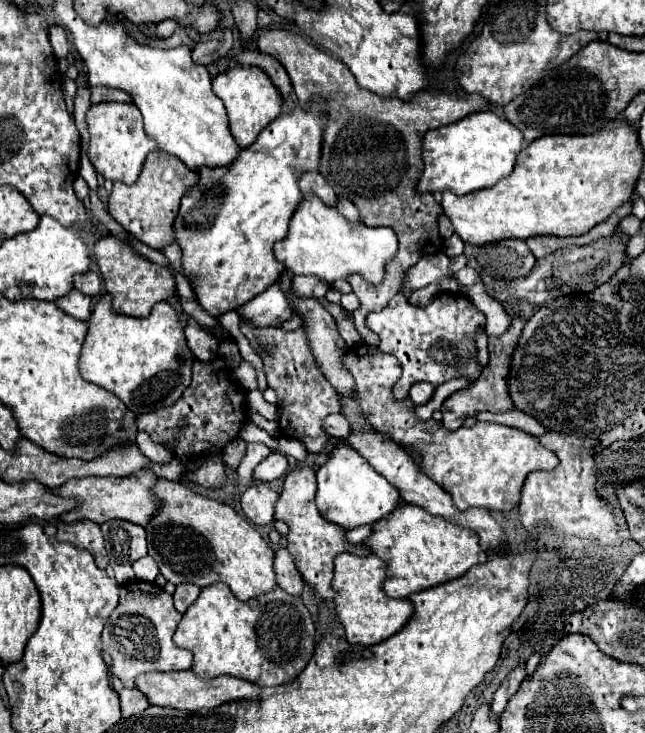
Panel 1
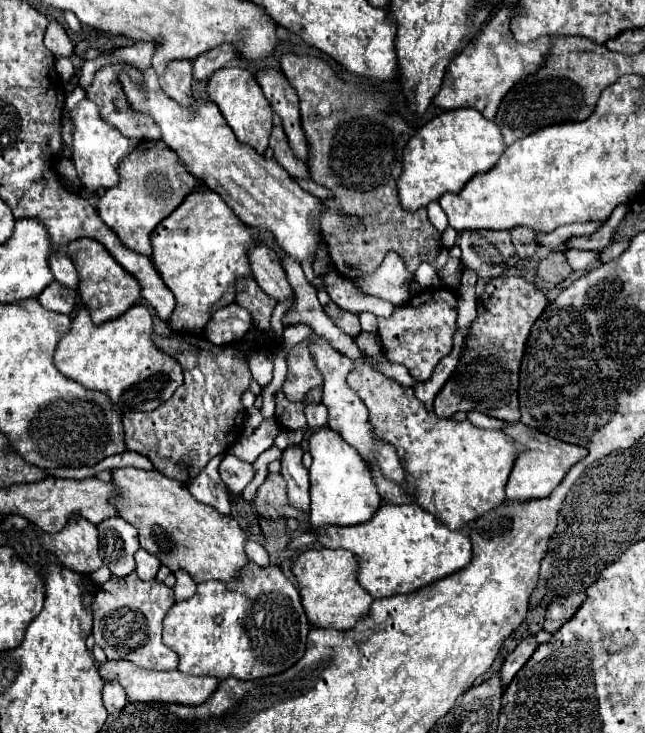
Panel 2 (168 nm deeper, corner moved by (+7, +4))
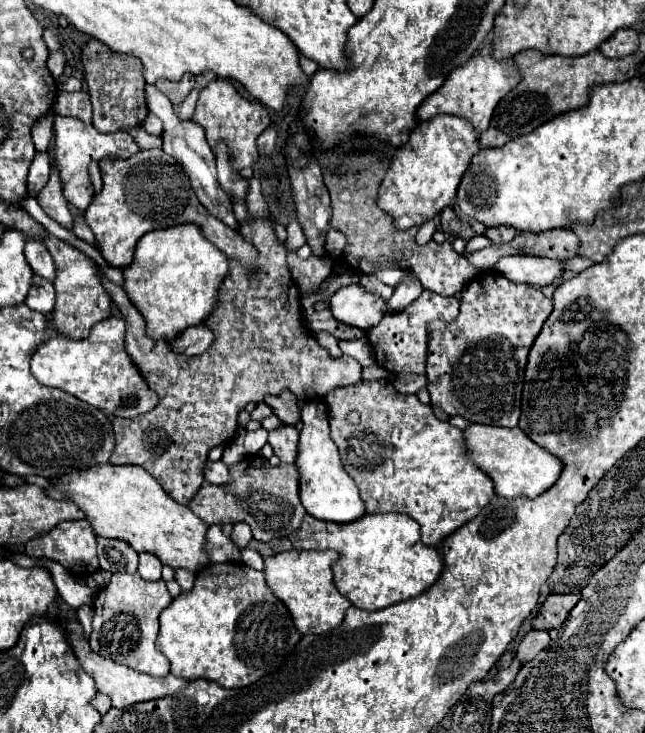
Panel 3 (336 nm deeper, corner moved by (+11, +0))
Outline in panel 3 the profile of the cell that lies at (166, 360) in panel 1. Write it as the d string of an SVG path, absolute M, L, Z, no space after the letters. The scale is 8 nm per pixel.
M109 317L93 325L87 339L71 341L55 335L41 343L31 357L31 373L45 387L63 389L93 405L109 417L137 417L157 405L157 393L149 391L145 379L125 353L125 321Z

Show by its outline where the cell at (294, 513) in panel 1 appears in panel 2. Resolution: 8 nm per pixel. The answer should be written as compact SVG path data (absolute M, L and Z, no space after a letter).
M287 447L281 457L281 475L287 483L289 505L309 515L309 471L303 467L301 455L299 447Z

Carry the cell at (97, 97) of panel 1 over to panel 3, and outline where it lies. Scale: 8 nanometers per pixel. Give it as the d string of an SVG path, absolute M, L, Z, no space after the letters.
M89 39L83 45L81 63L85 69L85 81L93 103L93 127L103 133L113 133L129 127L137 127L147 117L145 103L145 79L141 75L141 63L133 55L121 55L105 47L97 39Z

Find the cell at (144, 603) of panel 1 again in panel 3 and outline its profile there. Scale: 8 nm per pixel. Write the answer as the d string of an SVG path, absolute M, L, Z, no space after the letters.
M115 573L111 583L99 591L95 597L93 609L93 631L91 631L91 649L105 659L127 665L135 671L149 673L153 677L163 677L169 673L169 661L163 653L157 651L155 639L159 633L159 613L173 601L165 581L155 583L145 581L139 573Z

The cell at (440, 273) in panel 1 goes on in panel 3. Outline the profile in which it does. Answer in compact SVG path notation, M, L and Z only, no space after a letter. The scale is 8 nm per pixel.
M359 285L339 289L329 299L329 309L337 321L359 329L371 329L385 315L383 301Z

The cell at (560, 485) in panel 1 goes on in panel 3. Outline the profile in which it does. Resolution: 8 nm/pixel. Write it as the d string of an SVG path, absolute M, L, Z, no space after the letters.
M469 423L463 431L463 439L465 439L465 451L469 459L491 477L495 485L495 493L499 497L533 499L543 491L547 491L561 473L561 461L557 461L557 457L549 455L545 449L537 447L519 427L505 429L495 425Z

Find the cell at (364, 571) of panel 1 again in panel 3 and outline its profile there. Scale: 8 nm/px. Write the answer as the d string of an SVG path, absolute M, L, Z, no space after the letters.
M283 551L277 555L263 557L265 563L265 581L273 595L285 603L291 613L291 619L301 635L307 633L325 633L341 625L345 611L351 607L333 585L331 563L337 559L335 551Z

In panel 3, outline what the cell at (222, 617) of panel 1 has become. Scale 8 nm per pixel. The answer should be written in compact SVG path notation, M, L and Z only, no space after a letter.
M209 563L195 579L191 591L181 593L159 615L161 631L157 637L157 649L169 659L171 673L181 679L203 677L215 681L221 687L235 689L255 683L259 677L273 673L295 649L301 635L295 629L287 607L265 585L265 575L239 563Z

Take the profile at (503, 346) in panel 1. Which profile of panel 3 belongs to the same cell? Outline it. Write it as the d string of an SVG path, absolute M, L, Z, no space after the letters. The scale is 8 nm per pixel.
M479 271L461 291L461 311L453 321L435 319L429 323L427 353L427 391L431 403L447 415L461 415L471 423L517 427L521 413L523 373L529 349L543 323L553 311L553 301L527 283L513 283L499 271Z

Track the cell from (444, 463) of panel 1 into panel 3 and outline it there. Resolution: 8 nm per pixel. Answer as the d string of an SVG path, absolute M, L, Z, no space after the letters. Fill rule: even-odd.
M387 379L361 381L329 391L327 407L331 439L359 487L365 513L407 513L421 525L421 541L435 547L493 499L493 481L465 457L463 431L439 421L417 395L397 393ZM351 411L361 415L359 425L347 421Z

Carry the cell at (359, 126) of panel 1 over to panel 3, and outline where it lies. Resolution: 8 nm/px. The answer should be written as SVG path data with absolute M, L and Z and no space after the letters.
M361 153L361 155L351 155L349 159L343 161L341 177L329 173L325 175L325 185L329 189L333 207L331 227L345 233L349 239L343 259L351 265L351 269L359 273L375 273L377 269L387 269L387 267L411 269L417 271L421 285L425 289L449 297L457 295L465 287L465 283L477 273L477 269L473 269L473 265L463 255L455 253L449 241L445 243L429 241L427 245L417 245L415 227L405 233L397 233L397 229L391 227L393 223L389 215L381 211L375 203L379 183L383 181L387 165L389 165L387 161L381 161L375 155Z

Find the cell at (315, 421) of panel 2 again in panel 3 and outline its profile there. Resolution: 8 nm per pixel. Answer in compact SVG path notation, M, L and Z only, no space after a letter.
M283 391L279 396L267 395L264 402L273 409L273 415L277 415L287 425L295 425L301 419L297 397L291 391Z

